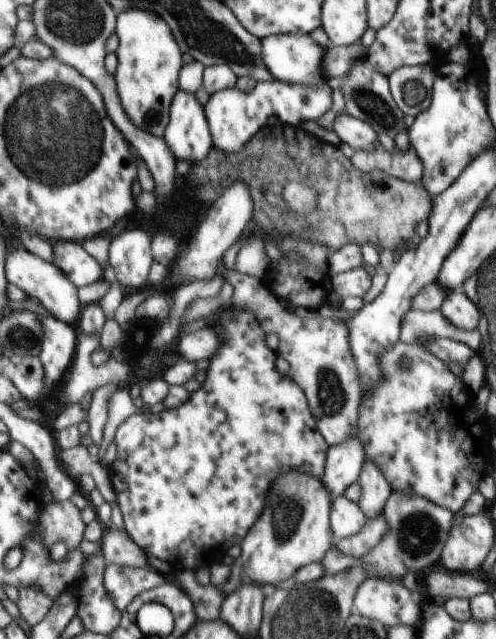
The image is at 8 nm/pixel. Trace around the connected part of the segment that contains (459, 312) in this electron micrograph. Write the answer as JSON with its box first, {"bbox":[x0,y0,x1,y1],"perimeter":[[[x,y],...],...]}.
{"bbox":[439,289,479,330],"perimeter":[[[462,289],[450,293],[439,310],[452,326],[460,330],[474,330],[479,325],[479,308]]]}

